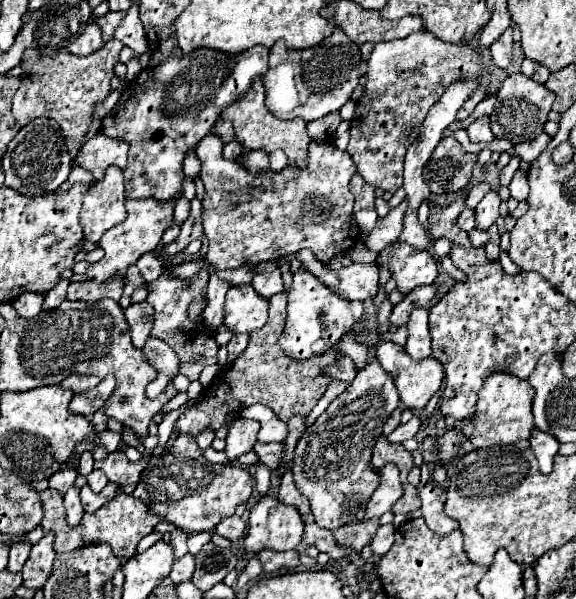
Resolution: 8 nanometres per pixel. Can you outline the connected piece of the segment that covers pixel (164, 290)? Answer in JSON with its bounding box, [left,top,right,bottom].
[146,267,218,381]

